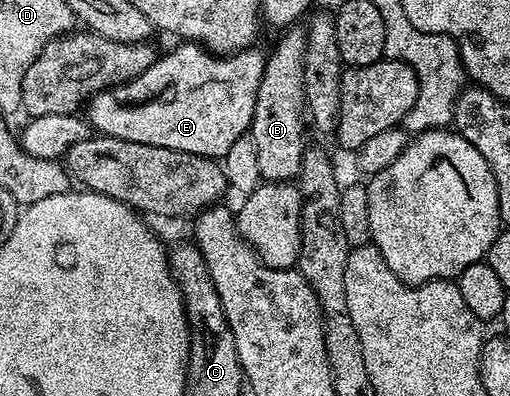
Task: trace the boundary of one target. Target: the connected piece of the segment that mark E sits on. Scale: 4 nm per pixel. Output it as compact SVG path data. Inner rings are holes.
M181 42L178 45L166 56L158 55L153 65L133 80L114 84L112 88L97 93L88 101L87 119L103 136L123 138L127 142L143 142L147 146L163 146L167 150L179 150L187 154L224 158L235 140L252 129L266 53L261 53L260 47L254 46L231 56L218 56L196 42Z

